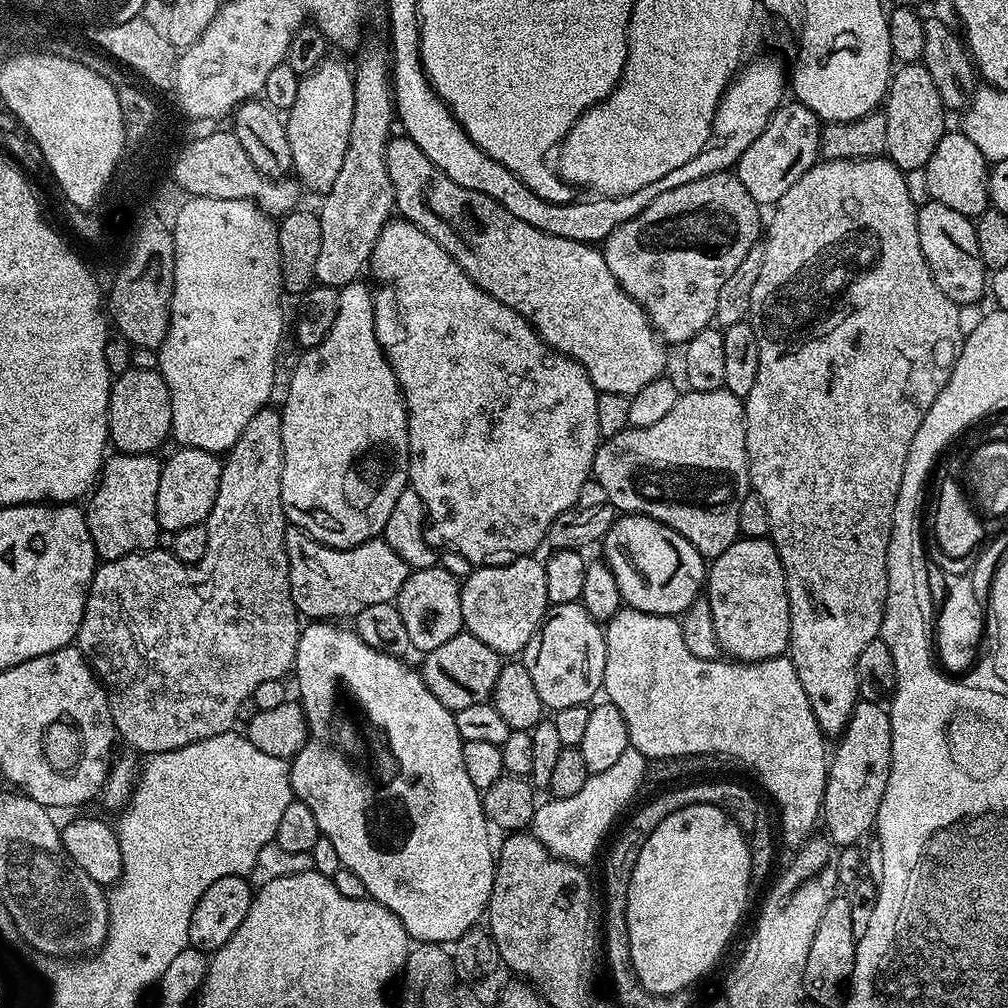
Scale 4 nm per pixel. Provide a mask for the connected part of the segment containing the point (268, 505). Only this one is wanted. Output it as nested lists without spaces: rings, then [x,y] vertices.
[[[265,406],[258,410],[258,414],[254,414],[254,418],[250,418],[250,422],[246,422],[246,430],[242,430],[242,434],[238,438],[238,442],[234,442],[234,446],[228,449],[223,457],[222,463],[224,469],[220,475],[220,489],[218,490],[218,498],[212,507],[212,513],[209,514],[206,521],[208,526],[208,545],[206,546],[206,554],[202,554],[202,558],[196,564],[183,564],[180,559],[171,552],[167,547],[157,546],[149,548],[147,552],[131,552],[122,558],[114,558],[113,560],[105,560],[96,569],[96,573],[92,575],[92,581],[88,587],[88,597],[86,598],[86,606],[84,607],[84,617],[80,623],[80,629],[74,641],[75,647],[79,648],[81,654],[88,661],[92,671],[95,672],[97,679],[103,684],[105,694],[109,698],[110,714],[113,715],[113,724],[116,727],[116,735],[121,741],[123,739],[132,748],[137,748],[143,754],[151,754],[153,752],[165,752],[166,750],[178,750],[182,746],[190,746],[190,742],[198,742],[202,738],[214,738],[214,734],[222,734],[229,731],[237,723],[236,711],[242,701],[251,697],[254,686],[259,686],[260,683],[267,680],[284,680],[285,677],[293,671],[296,663],[296,647],[300,641],[300,630],[302,627],[301,617],[296,610],[296,603],[292,597],[292,587],[290,586],[290,574],[288,573],[288,555],[286,554],[286,530],[289,528],[288,519],[284,517],[284,507],[282,506],[282,462],[284,455],[282,454],[282,422],[280,421],[280,413],[272,406]]]

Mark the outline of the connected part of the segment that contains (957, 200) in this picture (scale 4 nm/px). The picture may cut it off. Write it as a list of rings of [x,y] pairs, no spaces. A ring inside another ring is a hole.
[[[963,130],[945,131],[943,138],[934,146],[934,154],[930,154],[930,162],[924,167],[926,186],[931,199],[942,202],[942,206],[950,206],[950,210],[958,210],[958,214],[975,218],[982,215],[988,203],[988,170],[990,162],[966,138]]]

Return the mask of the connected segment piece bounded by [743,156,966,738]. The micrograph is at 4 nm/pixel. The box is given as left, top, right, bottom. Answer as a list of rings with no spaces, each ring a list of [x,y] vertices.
[[[871,156],[865,160],[826,160],[821,159],[813,164],[786,194],[771,209],[772,217],[766,220],[766,237],[763,239],[762,247],[764,254],[762,256],[762,270],[758,270],[758,282],[754,282],[754,291],[750,294],[750,310],[748,311],[748,320],[752,325],[754,334],[758,338],[758,378],[754,378],[754,387],[750,389],[750,394],[743,397],[744,402],[744,429],[746,430],[746,454],[748,455],[748,483],[751,491],[762,498],[766,505],[766,514],[770,514],[770,539],[772,545],[778,550],[780,561],[784,567],[784,577],[786,578],[786,590],[788,591],[788,601],[790,602],[790,634],[788,635],[788,646],[794,666],[798,670],[798,679],[802,681],[802,690],[806,690],[806,698],[810,698],[810,706],[814,710],[814,718],[818,718],[818,726],[824,731],[825,737],[836,738],[843,732],[844,727],[848,724],[848,719],[853,708],[858,703],[860,691],[858,690],[858,658],[862,654],[862,649],[870,646],[870,642],[878,639],[882,618],[884,617],[886,606],[886,594],[888,593],[888,574],[890,571],[890,540],[892,539],[892,515],[894,514],[894,502],[898,502],[898,490],[902,486],[902,470],[906,470],[906,454],[910,454],[910,442],[914,442],[914,434],[918,434],[918,426],[922,426],[922,418],[926,418],[926,410],[934,406],[934,398],[942,394],[942,386],[950,378],[950,374],[956,365],[956,359],[960,353],[960,347],[964,345],[966,328],[960,325],[961,309],[942,290],[938,290],[938,282],[930,274],[930,266],[926,266],[926,258],[922,254],[922,246],[918,242],[918,218],[916,217],[917,204],[910,198],[910,190],[906,186],[906,175],[901,172],[893,160],[884,156]]]

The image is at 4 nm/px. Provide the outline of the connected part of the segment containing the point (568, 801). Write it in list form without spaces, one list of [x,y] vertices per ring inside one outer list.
[[[630,746],[622,750],[622,755],[606,770],[591,773],[586,786],[582,786],[578,794],[561,800],[549,799],[549,804],[541,803],[530,825],[531,835],[537,836],[542,846],[546,846],[546,850],[558,859],[568,860],[571,864],[587,865],[587,860],[595,858],[608,827],[635,798],[644,776],[646,780],[649,768],[649,761],[638,749]]]

